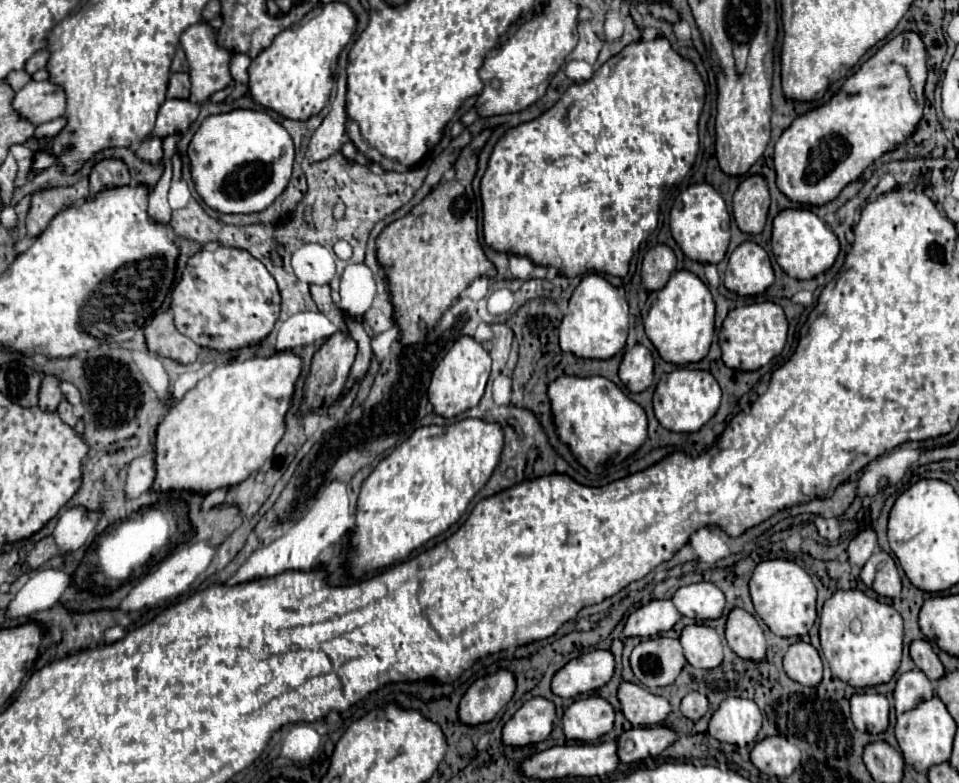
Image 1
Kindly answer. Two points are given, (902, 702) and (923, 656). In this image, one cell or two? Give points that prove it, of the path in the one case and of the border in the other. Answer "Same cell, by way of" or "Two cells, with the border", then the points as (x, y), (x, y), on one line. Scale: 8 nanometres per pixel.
Two cells, with the border (917, 669), (922, 670), (922, 672), (924, 672), (924, 674), (926, 674), (926, 676), (934, 683)

